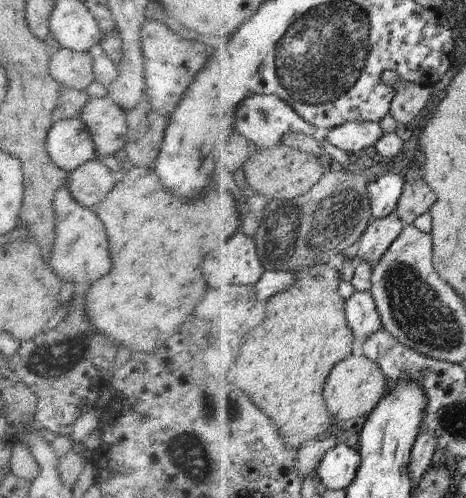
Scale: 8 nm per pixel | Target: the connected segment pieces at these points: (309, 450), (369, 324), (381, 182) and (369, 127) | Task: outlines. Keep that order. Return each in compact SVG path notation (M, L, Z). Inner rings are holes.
M336 429L332 431L325 440L310 441L300 448L298 452L298 462L295 466L298 468L299 475L302 478L311 476L316 477L321 462L328 454L330 449L336 448L342 440L342 436L336 434Z
M355 291L347 300L347 317L356 338L364 342L384 328L383 316L373 291Z
M389 172L370 185L368 193L372 201L374 218L384 218L398 210L406 183L407 176L404 173Z
M356 121L331 129L325 139L352 154L354 152L363 153L366 148L372 148L372 146L376 148L385 134L386 132L379 122Z

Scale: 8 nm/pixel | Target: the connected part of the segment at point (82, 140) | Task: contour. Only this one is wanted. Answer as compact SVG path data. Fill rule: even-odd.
M82 119L55 121L45 147L53 164L67 173L95 158L95 146Z

